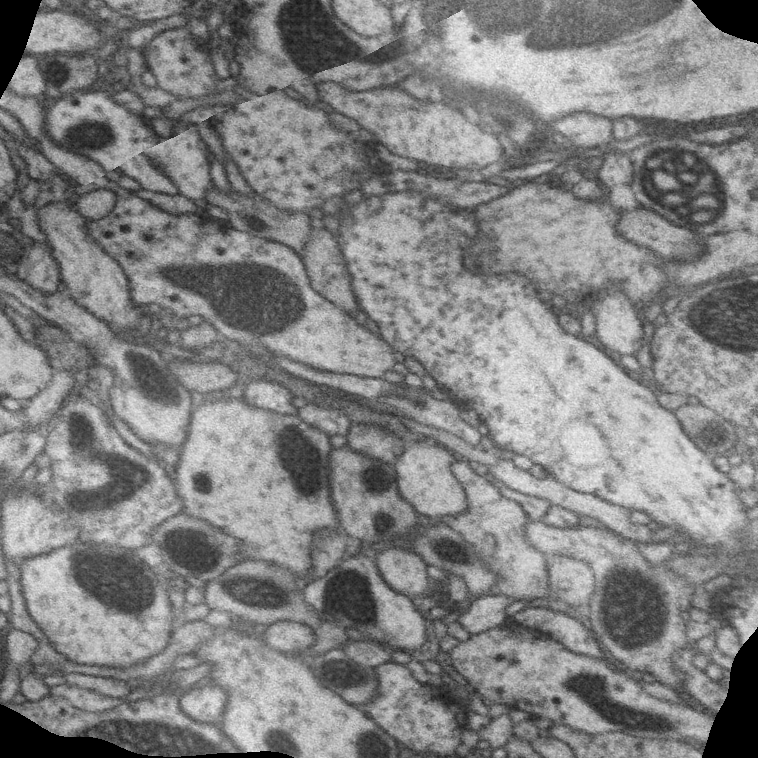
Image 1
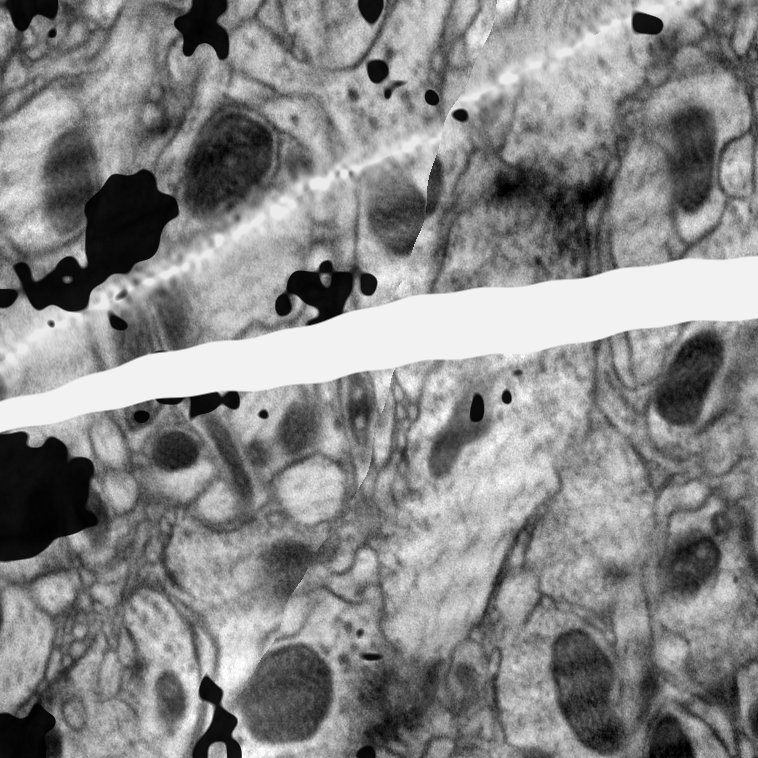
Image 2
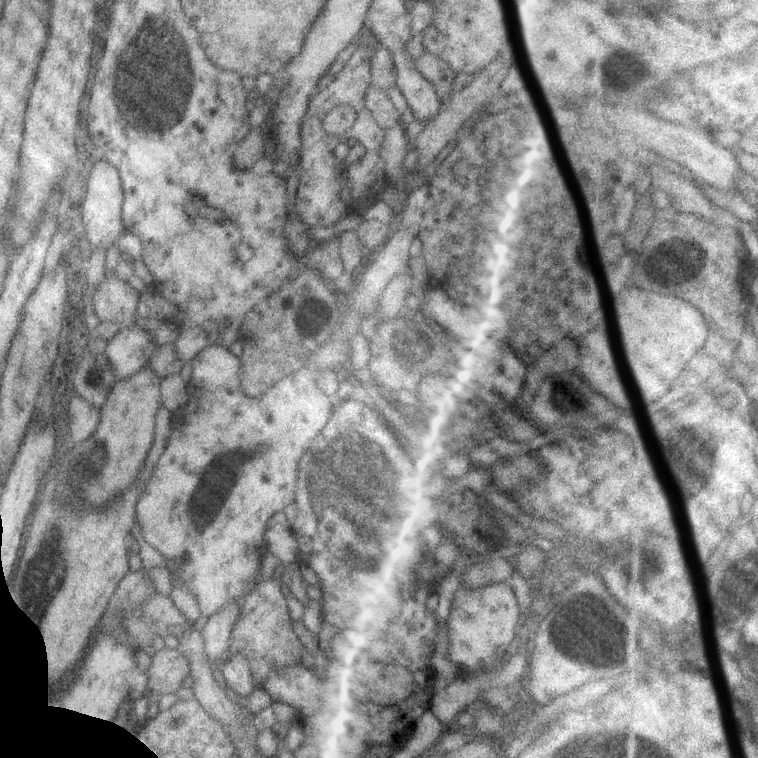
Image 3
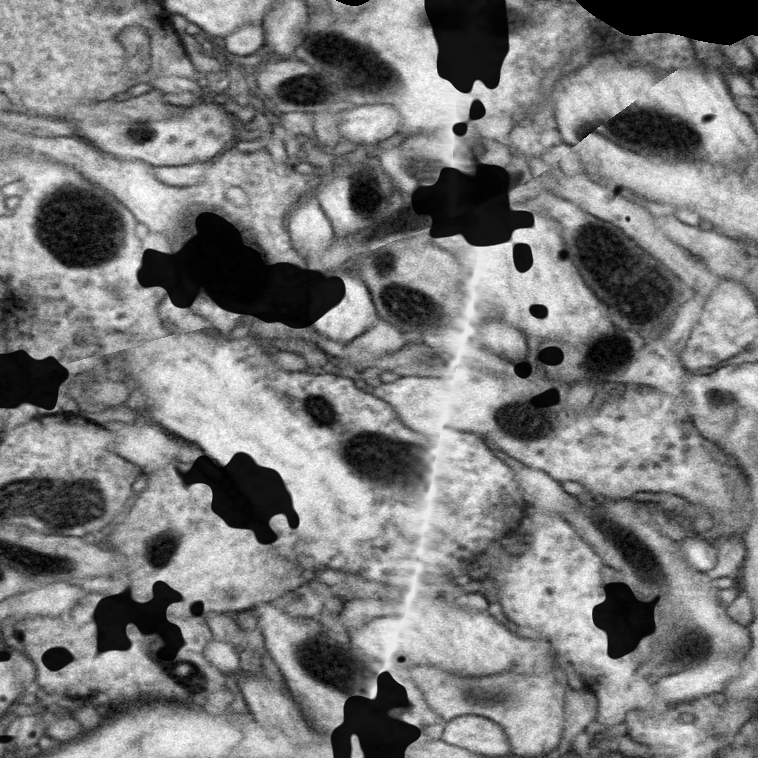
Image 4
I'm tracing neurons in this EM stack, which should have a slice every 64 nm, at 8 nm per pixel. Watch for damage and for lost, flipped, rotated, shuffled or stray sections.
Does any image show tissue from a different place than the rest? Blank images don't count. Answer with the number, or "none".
3

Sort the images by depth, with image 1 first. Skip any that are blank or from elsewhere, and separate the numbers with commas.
1, 2, 4

